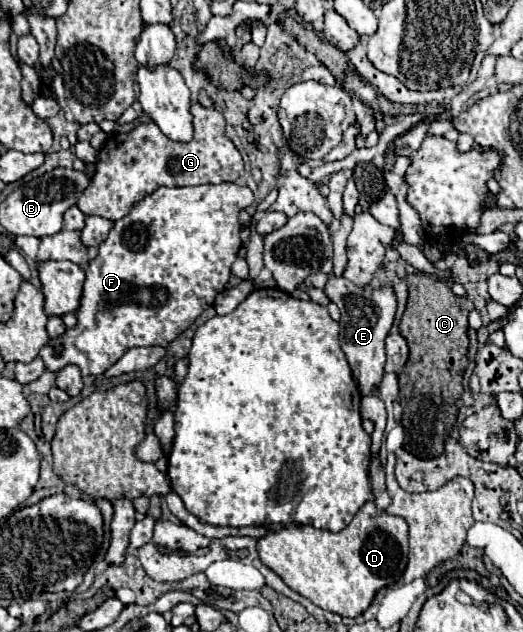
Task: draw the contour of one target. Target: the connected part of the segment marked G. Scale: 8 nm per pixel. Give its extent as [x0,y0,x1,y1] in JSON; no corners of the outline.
[78,102,244,220]

